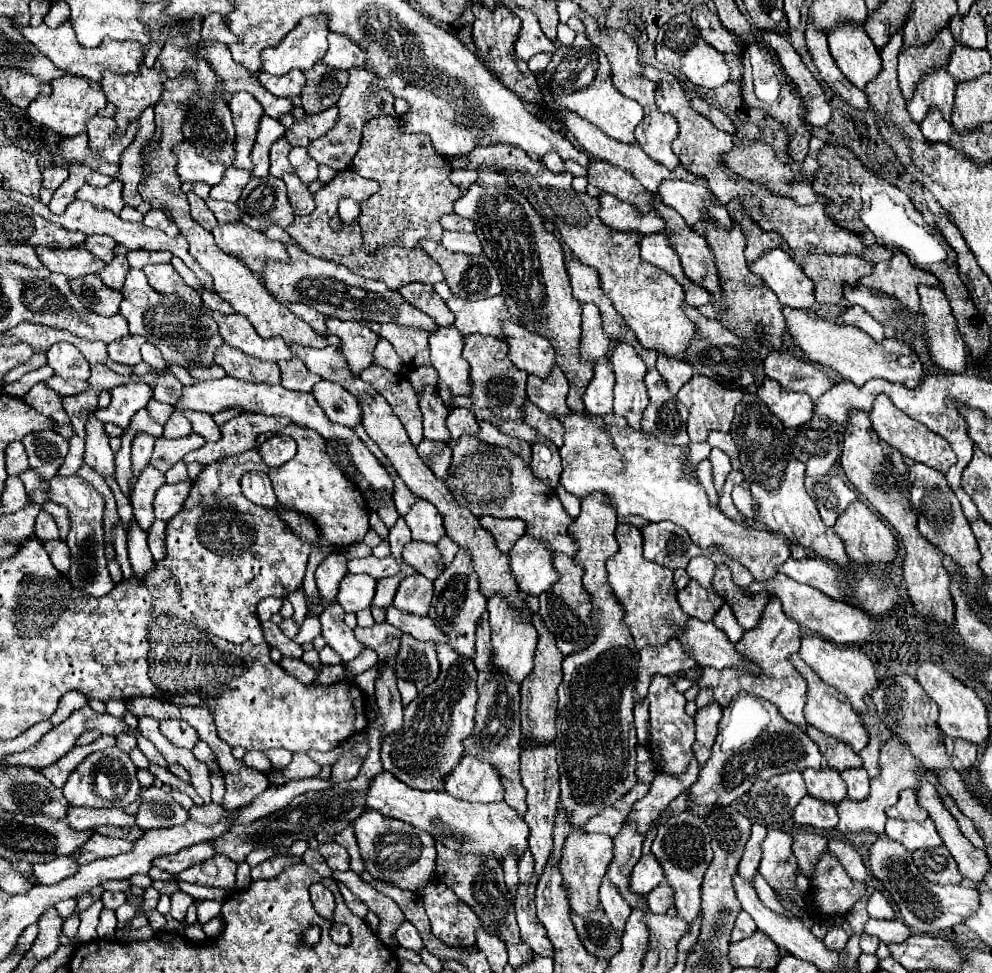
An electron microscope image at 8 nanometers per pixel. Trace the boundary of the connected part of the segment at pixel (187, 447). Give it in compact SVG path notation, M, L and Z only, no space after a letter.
M198 433L182 437L182 439L172 439L172 441L164 439L164 437L158 437L156 445L154 445L150 465L154 465L158 471L166 473L172 467L172 463L178 463L186 453L190 453L194 449L200 449L204 445L206 445L206 439Z

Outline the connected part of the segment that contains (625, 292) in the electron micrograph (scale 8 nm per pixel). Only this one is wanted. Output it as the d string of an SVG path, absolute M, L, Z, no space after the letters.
M498 143L490 147L476 147L466 155L470 161L468 169L480 167L480 163L504 165L506 177L512 187L522 191L530 203L538 209L538 203L548 203L548 213L554 215L554 225L562 233L566 245L572 249L574 257L584 265L590 265L600 275L600 285L606 297L614 303L616 311L624 317L626 325L636 333L642 347L650 351L664 353L668 359L688 361L686 351L690 341L696 337L696 325L684 313L684 289L666 271L652 263L640 259L640 235L638 231L616 231L598 217L598 197L590 197L586 191L578 193L572 187L572 173L556 175L546 169L546 165L532 161L518 147Z

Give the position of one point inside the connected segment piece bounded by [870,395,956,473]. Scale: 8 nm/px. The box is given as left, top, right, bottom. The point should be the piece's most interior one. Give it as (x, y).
(915, 441)

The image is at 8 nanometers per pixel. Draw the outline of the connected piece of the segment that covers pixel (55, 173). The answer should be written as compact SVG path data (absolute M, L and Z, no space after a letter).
M52 165L42 171L42 177L44 177L44 181L42 181L42 191L40 191L40 201L44 205L48 205L54 191L64 183L64 179L68 179L68 169L60 167L60 165Z

